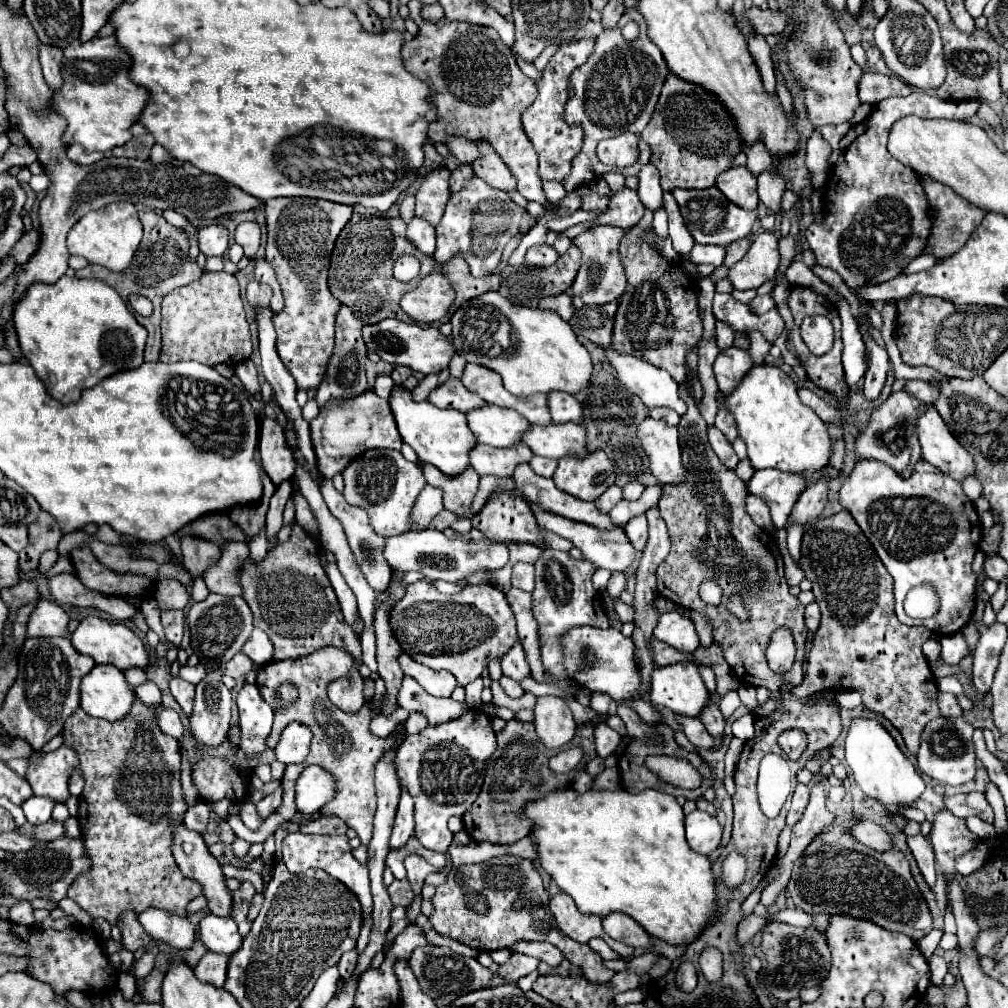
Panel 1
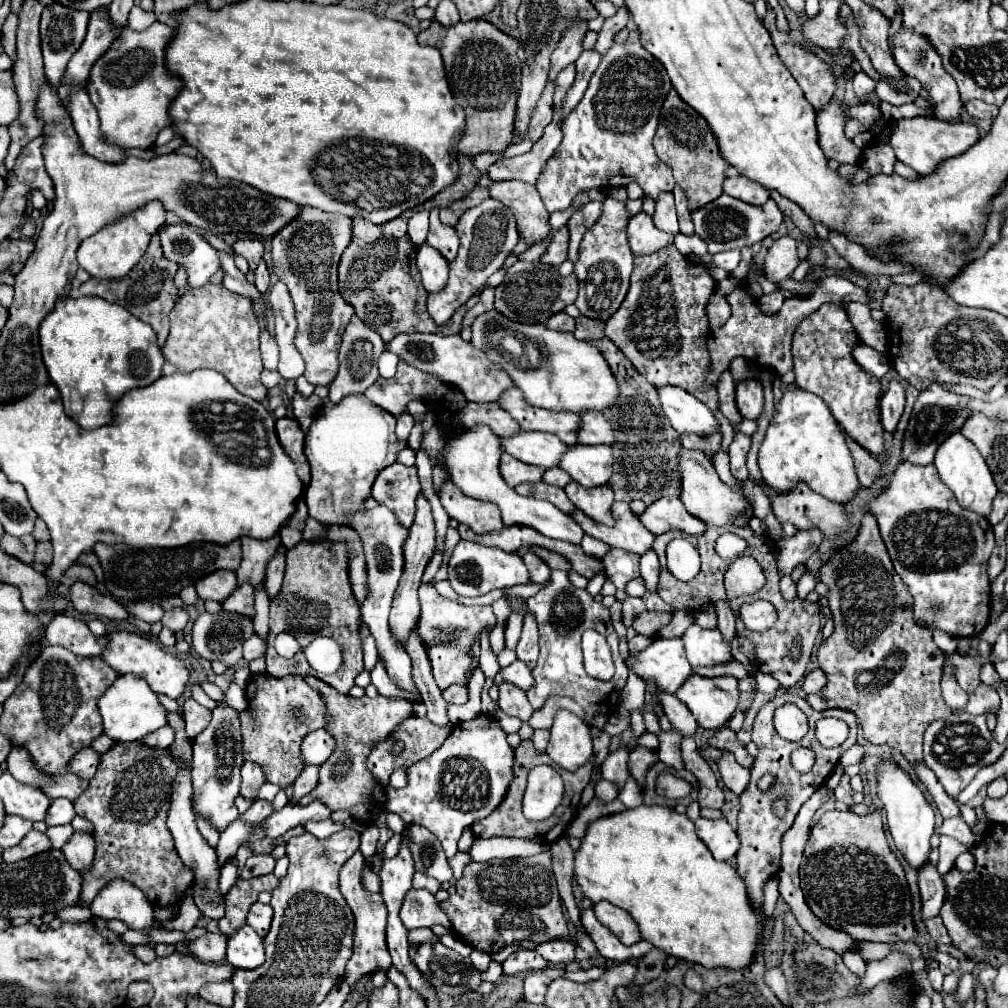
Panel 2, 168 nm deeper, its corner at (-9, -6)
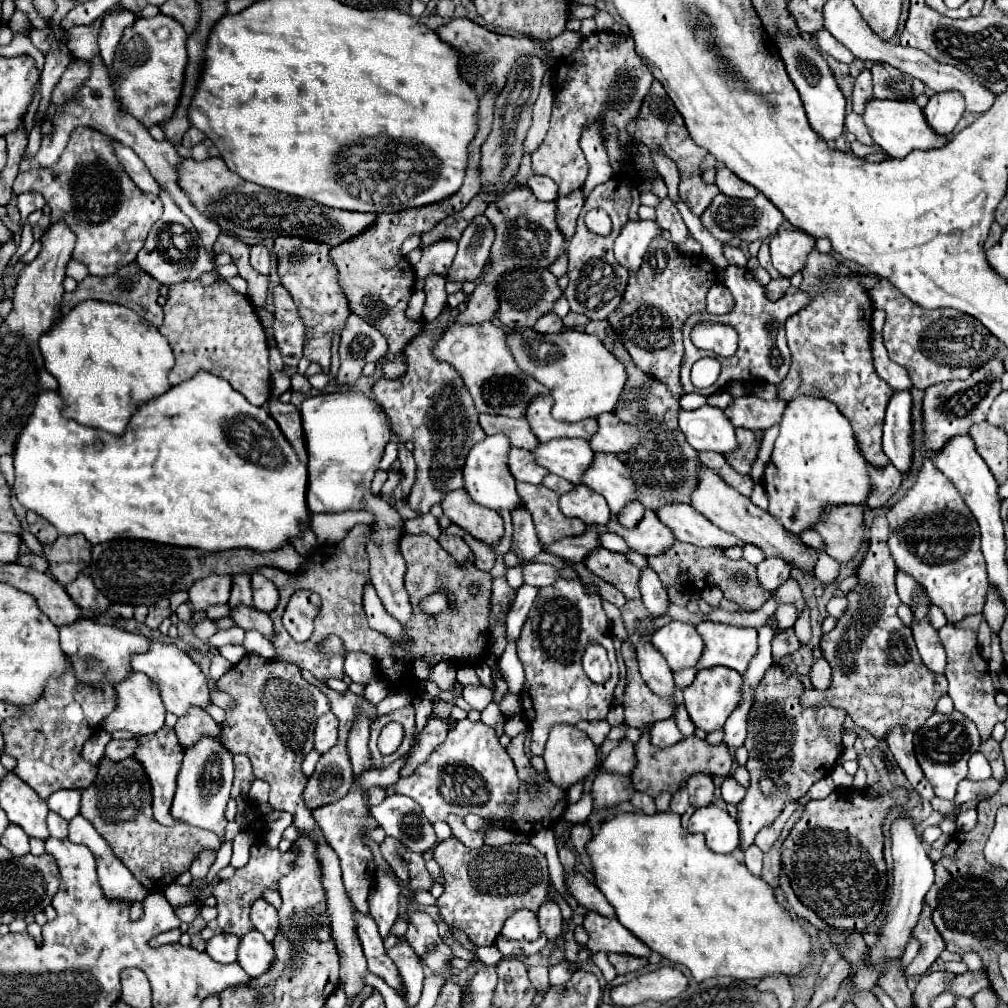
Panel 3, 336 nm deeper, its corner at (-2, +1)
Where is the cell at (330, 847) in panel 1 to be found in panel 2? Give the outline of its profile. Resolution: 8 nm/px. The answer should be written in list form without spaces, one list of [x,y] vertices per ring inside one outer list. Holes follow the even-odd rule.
[[[356,851],[342,867],[340,867],[340,891],[344,899],[348,901],[350,909],[354,911],[356,917],[356,931],[354,931],[354,953],[350,961],[346,963],[346,975],[344,981],[348,985],[354,985],[360,975],[366,971],[378,971],[378,969],[388,969],[390,963],[390,953],[386,951],[386,903],[380,893],[370,893],[366,891],[362,883],[362,871],[364,871],[364,855]]]

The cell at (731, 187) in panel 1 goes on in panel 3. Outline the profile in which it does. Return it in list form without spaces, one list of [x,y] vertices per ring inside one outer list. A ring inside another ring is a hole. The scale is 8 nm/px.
[[[719,168],[717,170],[717,178],[715,178],[717,188],[721,190],[721,194],[731,196],[731,198],[755,198],[759,192],[757,188],[753,188],[751,184],[739,180],[733,172],[729,172],[727,168]]]

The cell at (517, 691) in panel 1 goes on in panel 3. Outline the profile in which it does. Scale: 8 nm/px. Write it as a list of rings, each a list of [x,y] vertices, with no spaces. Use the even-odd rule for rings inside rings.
[[[507,694],[501,702],[501,712],[511,712],[511,714],[521,714],[521,708],[519,708],[519,696],[513,696],[513,694]]]

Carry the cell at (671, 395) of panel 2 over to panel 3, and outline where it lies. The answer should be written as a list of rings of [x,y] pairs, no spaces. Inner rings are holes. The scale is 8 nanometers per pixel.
[[[703,406],[693,412],[679,410],[679,428],[697,452],[731,454],[739,448],[735,428],[719,408]]]

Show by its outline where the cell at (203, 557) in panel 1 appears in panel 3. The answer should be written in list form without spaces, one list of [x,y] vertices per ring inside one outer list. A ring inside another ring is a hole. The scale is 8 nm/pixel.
[[[209,576],[207,580],[199,580],[199,584],[191,586],[189,600],[195,610],[205,612],[215,604],[227,604],[231,592],[231,576]]]

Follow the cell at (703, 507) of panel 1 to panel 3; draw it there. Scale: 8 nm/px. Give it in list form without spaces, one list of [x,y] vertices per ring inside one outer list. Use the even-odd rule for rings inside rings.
[[[676,539],[673,548],[669,548],[663,556],[651,556],[649,566],[659,574],[665,588],[677,586],[687,592],[701,592],[707,586],[717,586],[723,590],[727,600],[733,600],[741,608],[749,610],[761,608],[769,598],[769,592],[763,592],[755,580],[755,566],[751,566],[747,560],[729,560],[719,548],[695,548]],[[737,574],[745,578],[745,584],[737,582]]]

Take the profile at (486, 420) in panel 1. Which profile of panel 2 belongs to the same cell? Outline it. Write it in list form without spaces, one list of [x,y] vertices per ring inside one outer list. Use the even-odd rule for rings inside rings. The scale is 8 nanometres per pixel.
[[[520,429],[510,437],[498,437],[498,439],[502,451],[510,453],[512,457],[524,463],[540,465],[544,469],[556,467],[558,459],[562,457],[562,451],[566,451],[566,445],[556,435],[542,431]]]

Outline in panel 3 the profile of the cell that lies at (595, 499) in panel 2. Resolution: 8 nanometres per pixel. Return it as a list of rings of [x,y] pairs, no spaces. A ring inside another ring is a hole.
[[[575,486],[571,492],[563,494],[559,508],[565,516],[579,518],[585,524],[605,526],[609,522],[607,502],[589,486]]]

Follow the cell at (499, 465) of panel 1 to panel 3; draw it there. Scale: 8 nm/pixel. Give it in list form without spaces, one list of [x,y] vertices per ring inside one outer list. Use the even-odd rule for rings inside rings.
[[[513,448],[509,454],[509,468],[515,480],[519,482],[531,482],[531,484],[541,484],[543,478],[549,474],[547,468],[539,466],[535,456],[527,450]]]

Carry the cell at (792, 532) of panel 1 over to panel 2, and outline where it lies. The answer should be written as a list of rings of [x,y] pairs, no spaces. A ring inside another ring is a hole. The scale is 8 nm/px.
[[[806,569],[806,571],[802,573],[800,581],[798,581],[798,597],[800,597],[800,599],[806,599],[806,595],[808,595],[810,591],[814,591],[814,585],[816,585],[816,577]]]

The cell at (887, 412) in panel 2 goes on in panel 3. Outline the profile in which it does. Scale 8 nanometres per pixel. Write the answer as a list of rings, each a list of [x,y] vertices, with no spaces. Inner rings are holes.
[[[895,392],[885,414],[883,426],[883,452],[891,464],[909,474],[913,468],[913,398],[909,392]]]

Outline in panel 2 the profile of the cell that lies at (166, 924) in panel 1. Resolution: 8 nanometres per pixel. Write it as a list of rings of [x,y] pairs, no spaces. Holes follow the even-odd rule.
[[[206,933],[198,939],[190,939],[188,943],[190,953],[206,963],[214,963],[214,961],[222,961],[224,959],[224,951],[226,951],[226,935],[222,933]]]

